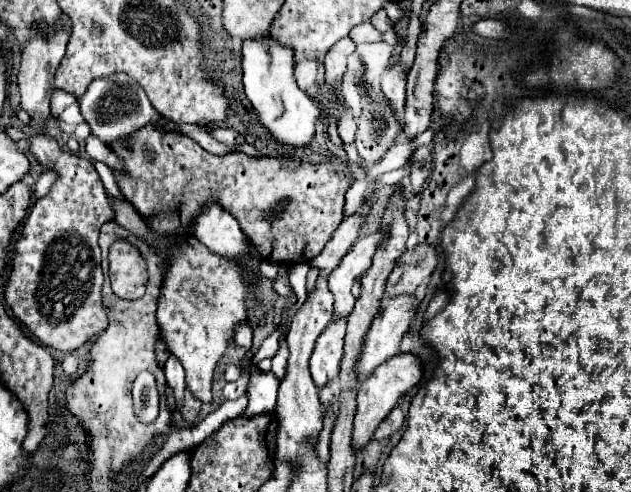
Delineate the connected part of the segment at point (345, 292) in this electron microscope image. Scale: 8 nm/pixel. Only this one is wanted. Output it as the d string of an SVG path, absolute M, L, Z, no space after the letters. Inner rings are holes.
M379 229L369 237L361 237L353 249L343 257L341 265L331 273L329 277L329 289L335 295L335 311L337 315L349 315L353 311L355 305L355 297L351 293L353 281L365 273L371 267L371 259L375 255L377 245L381 243L381 239L385 237L387 229Z

